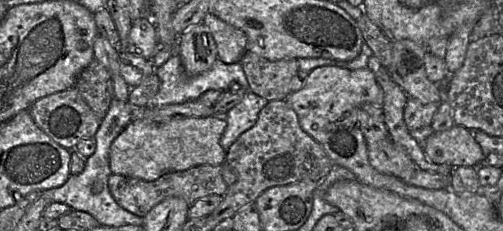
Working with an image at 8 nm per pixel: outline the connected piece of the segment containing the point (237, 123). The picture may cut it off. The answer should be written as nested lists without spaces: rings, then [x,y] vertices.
[[[248,90],[244,98],[226,113],[227,125],[220,139],[225,153],[242,133],[255,125],[259,112],[267,103],[266,99]]]

